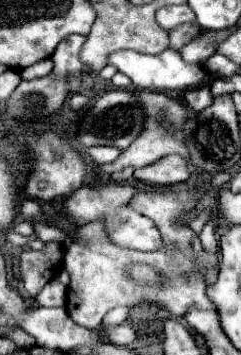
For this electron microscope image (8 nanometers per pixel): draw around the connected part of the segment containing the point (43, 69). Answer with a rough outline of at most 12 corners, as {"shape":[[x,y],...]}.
{"shape":[[51,59],[25,67],[23,79],[47,77],[53,69]]}

